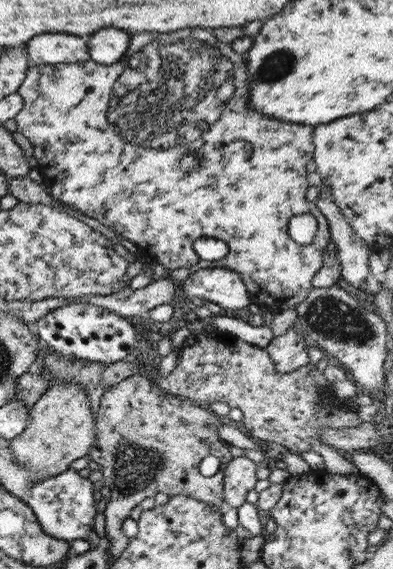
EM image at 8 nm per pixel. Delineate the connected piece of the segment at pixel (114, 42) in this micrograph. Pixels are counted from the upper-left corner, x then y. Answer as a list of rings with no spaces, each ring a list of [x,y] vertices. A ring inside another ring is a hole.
[[[101,28],[86,42],[88,55],[96,63],[110,65],[120,60],[129,46],[129,36],[117,28]]]

